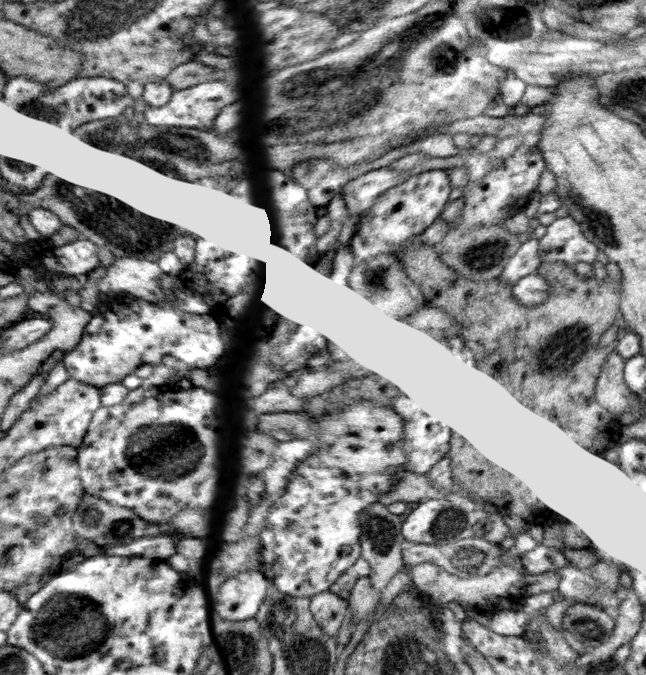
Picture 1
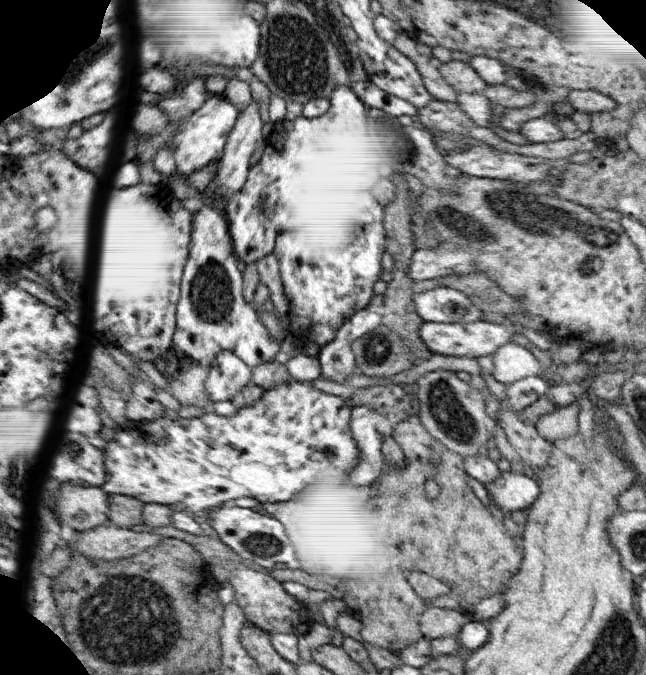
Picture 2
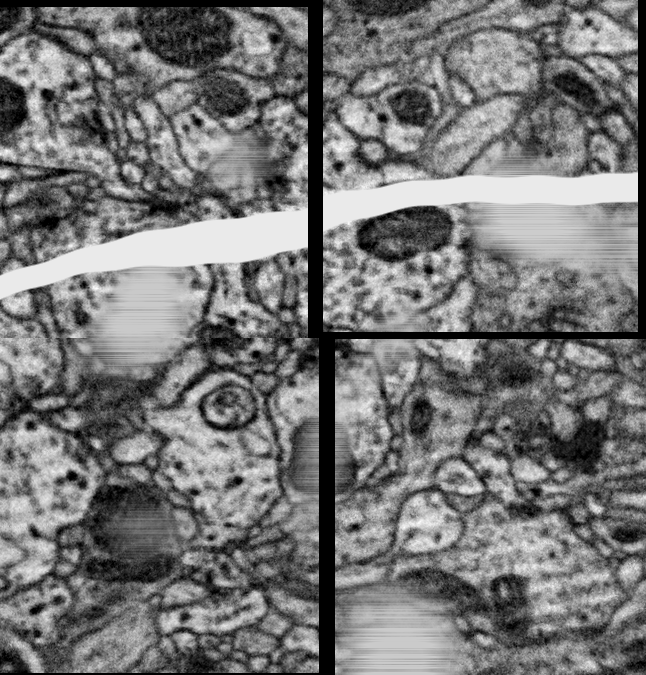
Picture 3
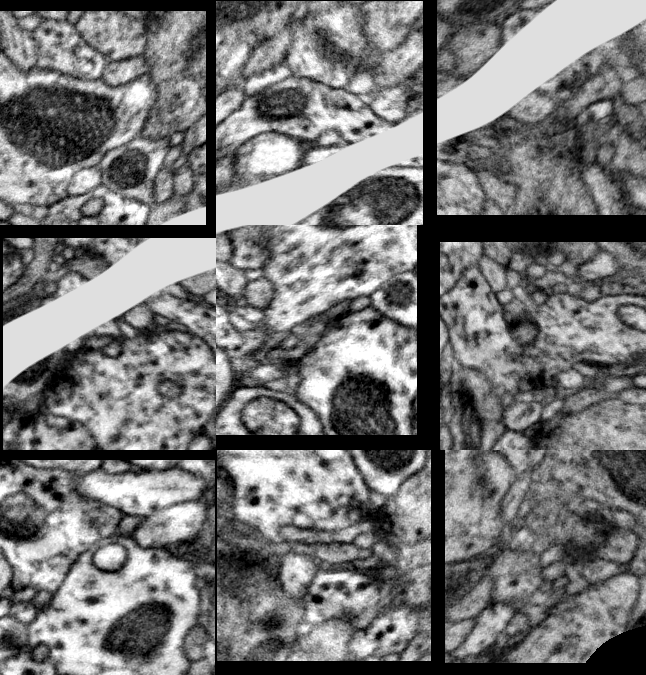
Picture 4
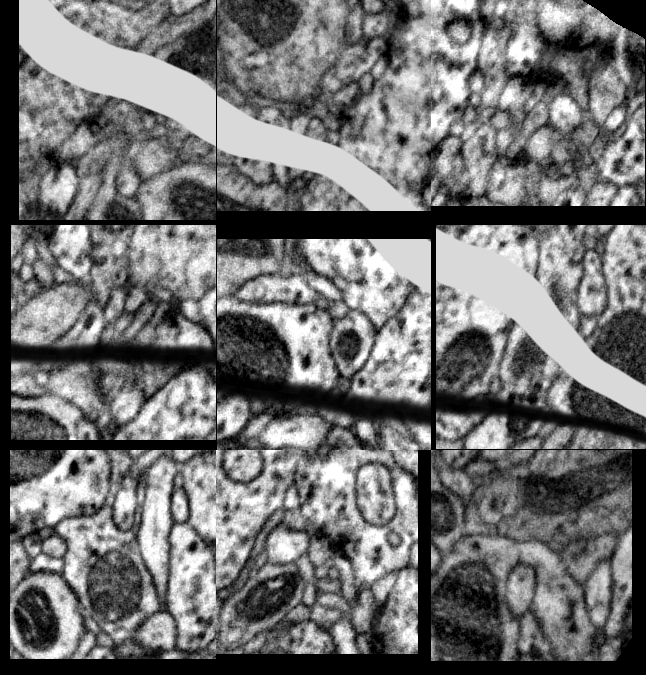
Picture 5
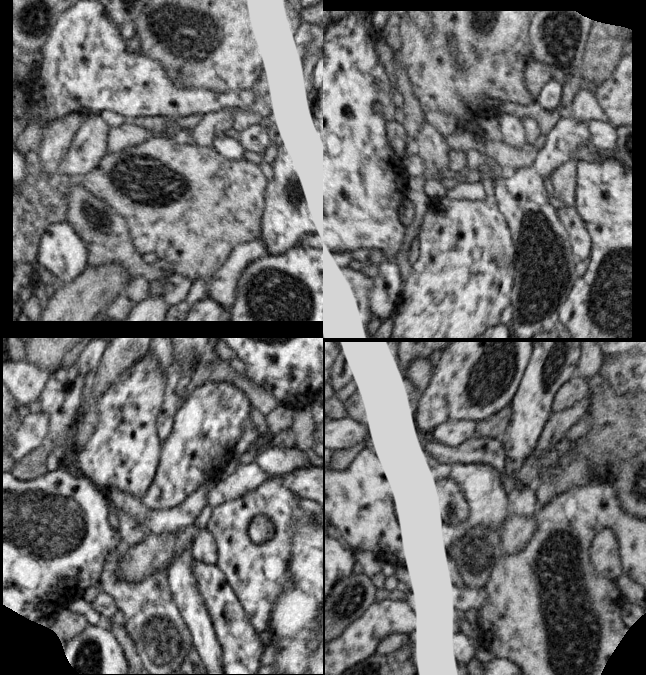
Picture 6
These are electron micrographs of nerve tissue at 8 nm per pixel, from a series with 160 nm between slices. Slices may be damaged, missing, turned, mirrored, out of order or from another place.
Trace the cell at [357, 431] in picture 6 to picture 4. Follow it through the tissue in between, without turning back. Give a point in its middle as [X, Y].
[216, 380]

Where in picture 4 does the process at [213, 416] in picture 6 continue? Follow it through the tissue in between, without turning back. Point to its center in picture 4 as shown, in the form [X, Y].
[169, 527]

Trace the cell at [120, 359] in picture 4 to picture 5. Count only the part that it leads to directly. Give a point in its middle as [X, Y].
[223, 522]

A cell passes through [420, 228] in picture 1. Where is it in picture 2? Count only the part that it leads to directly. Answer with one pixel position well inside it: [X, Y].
[455, 338]

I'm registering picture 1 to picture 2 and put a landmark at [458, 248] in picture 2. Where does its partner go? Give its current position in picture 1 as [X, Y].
[356, 127]

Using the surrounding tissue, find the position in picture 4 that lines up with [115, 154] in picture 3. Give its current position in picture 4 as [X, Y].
[50, 266]

